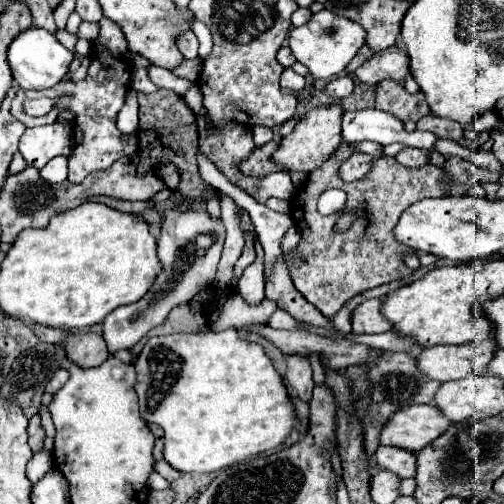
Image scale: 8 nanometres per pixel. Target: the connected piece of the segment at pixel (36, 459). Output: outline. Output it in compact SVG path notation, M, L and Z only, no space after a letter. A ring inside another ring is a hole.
M41 450L41 452L37 452L37 454L31 458L31 462L29 462L29 466L27 466L27 478L29 478L33 484L37 484L51 466L53 466L51 454L49 454L47 450Z

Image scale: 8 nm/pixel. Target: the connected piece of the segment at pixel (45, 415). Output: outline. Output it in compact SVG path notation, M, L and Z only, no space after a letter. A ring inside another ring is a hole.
M43 394L43 404L41 404L41 412L39 412L39 415L41 418L41 425L46 436L54 438L56 435L56 430L51 415L47 410L47 402L51 402L51 396L49 396L49 394Z

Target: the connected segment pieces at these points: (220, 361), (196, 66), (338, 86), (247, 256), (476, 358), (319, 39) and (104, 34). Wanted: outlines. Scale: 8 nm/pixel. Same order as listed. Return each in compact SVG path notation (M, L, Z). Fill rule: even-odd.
M227 328L223 332L207 332L207 334L171 334L171 336L149 338L137 360L139 360L139 364L135 364L135 372L139 374L139 414L145 422L155 422L157 426L163 428L163 432L165 432L163 458L165 458L165 462L169 462L179 472L209 474L209 472L217 472L221 468L227 468L231 464L245 462L245 458L249 458L249 456L257 456L265 450L277 448L289 436L289 432L293 428L295 412L293 412L293 404L289 400L287 386L283 384L279 372L273 368L271 360L263 352L263 348L259 344L247 342L245 338L239 338L235 328Z
M199 57L192 60L185 59L175 70L173 70L173 73L176 76L196 82L201 75L202 62L202 59Z
M339 76L339 78L331 80L325 90L327 90L327 94L329 94L331 98L343 100L343 98L347 98L347 96L353 94L353 88L355 88L355 84L353 84L351 76Z
M245 238L245 248L243 248L243 254L241 258L237 260L237 266L235 266L235 278L233 278L233 290L237 288L237 278L241 276L241 272L255 260L255 250L253 250L253 238Z
M493 340L471 342L465 346L435 346L425 348L417 356L417 368L427 378L437 382L461 380L469 374L485 370L485 362L493 358Z
M321 10L311 16L311 20L299 28L293 28L289 32L289 48L293 56L307 66L309 74L313 78L331 78L345 70L345 66L351 62L351 58L357 54L357 50L365 44L365 30L357 26L357 22L337 16L331 10Z
M101 18L99 20L99 40L111 50L111 54L115 56L123 56L127 52L127 42L125 42L125 36L121 34L121 28L111 22L109 18Z

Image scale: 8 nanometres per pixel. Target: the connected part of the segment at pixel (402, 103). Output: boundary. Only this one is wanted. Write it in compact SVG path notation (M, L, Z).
M381 80L375 90L375 108L393 114L401 122L433 116L423 92L409 94L393 80Z

